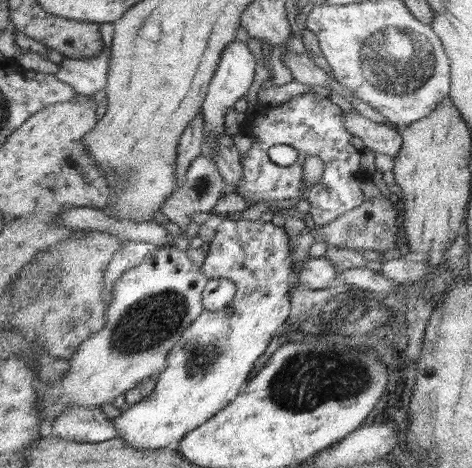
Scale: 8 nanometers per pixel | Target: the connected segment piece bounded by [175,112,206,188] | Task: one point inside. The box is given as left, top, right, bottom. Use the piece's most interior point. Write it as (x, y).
(191, 140)

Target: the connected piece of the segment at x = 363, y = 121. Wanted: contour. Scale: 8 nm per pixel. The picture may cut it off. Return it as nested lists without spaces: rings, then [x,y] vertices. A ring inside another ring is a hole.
[[[343,112],[343,125],[353,136],[361,138],[365,148],[372,151],[388,154],[394,158],[401,149],[403,138],[398,128],[389,128],[384,123],[370,120],[355,112]]]

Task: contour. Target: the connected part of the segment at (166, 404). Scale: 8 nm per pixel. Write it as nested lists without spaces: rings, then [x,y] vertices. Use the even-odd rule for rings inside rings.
[[[210,212],[210,214],[218,216],[220,219],[220,225],[213,240],[209,243],[210,247],[208,248],[204,262],[200,267],[202,269],[202,273],[208,277],[208,280],[214,278],[228,278],[228,280],[232,280],[236,286],[234,299],[232,300],[232,303],[230,303],[226,309],[222,309],[222,311],[204,311],[200,314],[200,316],[192,322],[192,325],[190,325],[186,330],[184,330],[183,334],[180,335],[180,340],[174,344],[174,348],[171,348],[170,354],[168,354],[167,365],[165,366],[165,369],[157,375],[157,383],[152,389],[152,392],[145,399],[141,399],[140,402],[129,406],[128,410],[122,410],[120,416],[113,420],[114,427],[116,427],[116,431],[118,431],[117,436],[123,438],[125,446],[128,448],[133,448],[134,450],[158,450],[167,448],[167,446],[177,448],[176,444],[181,440],[181,438],[184,438],[185,434],[188,434],[197,427],[204,425],[204,422],[208,422],[210,418],[214,417],[215,414],[218,414],[218,412],[220,412],[225,406],[228,406],[238,396],[240,389],[244,388],[244,384],[247,382],[248,376],[250,376],[250,371],[254,368],[254,362],[264,354],[272,340],[272,337],[282,332],[282,328],[290,315],[290,292],[298,286],[298,273],[296,273],[295,269],[297,256],[289,249],[288,241],[290,241],[290,239],[288,235],[286,235],[284,227],[280,228],[279,226],[274,226],[271,221],[264,222],[260,219],[248,222],[248,220],[244,219],[230,220],[224,214],[218,214],[217,212]]]

